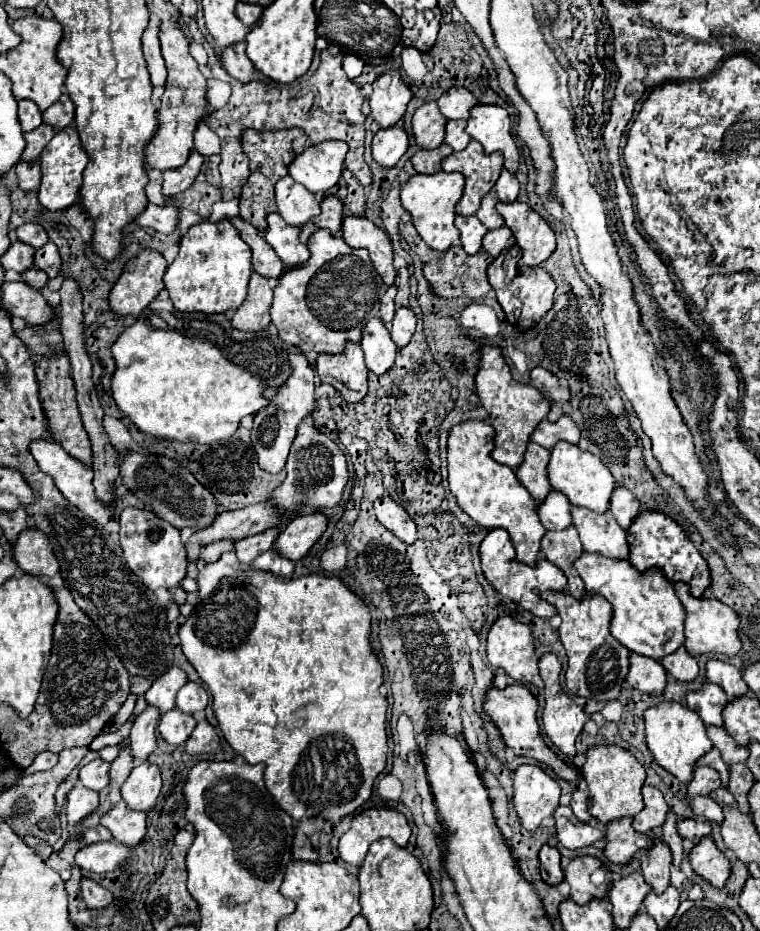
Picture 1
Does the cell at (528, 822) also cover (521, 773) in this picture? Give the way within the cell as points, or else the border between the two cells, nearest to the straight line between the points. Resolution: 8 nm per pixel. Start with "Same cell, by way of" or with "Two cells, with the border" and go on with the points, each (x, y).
Same cell, by way of (531, 798)

